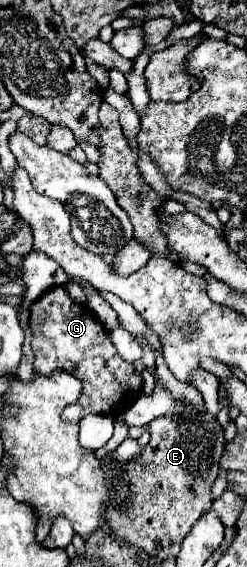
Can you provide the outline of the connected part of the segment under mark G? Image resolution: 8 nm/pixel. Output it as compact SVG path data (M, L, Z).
M51 287L31 305L29 327L33 333L31 347L35 353L35 371L49 375L55 369L65 369L83 383L83 393L79 397L81 415L107 415L123 407L127 411L141 395L141 373L137 373L133 363L119 357L109 339L109 331L99 323L97 315L87 305L75 303L65 287Z

